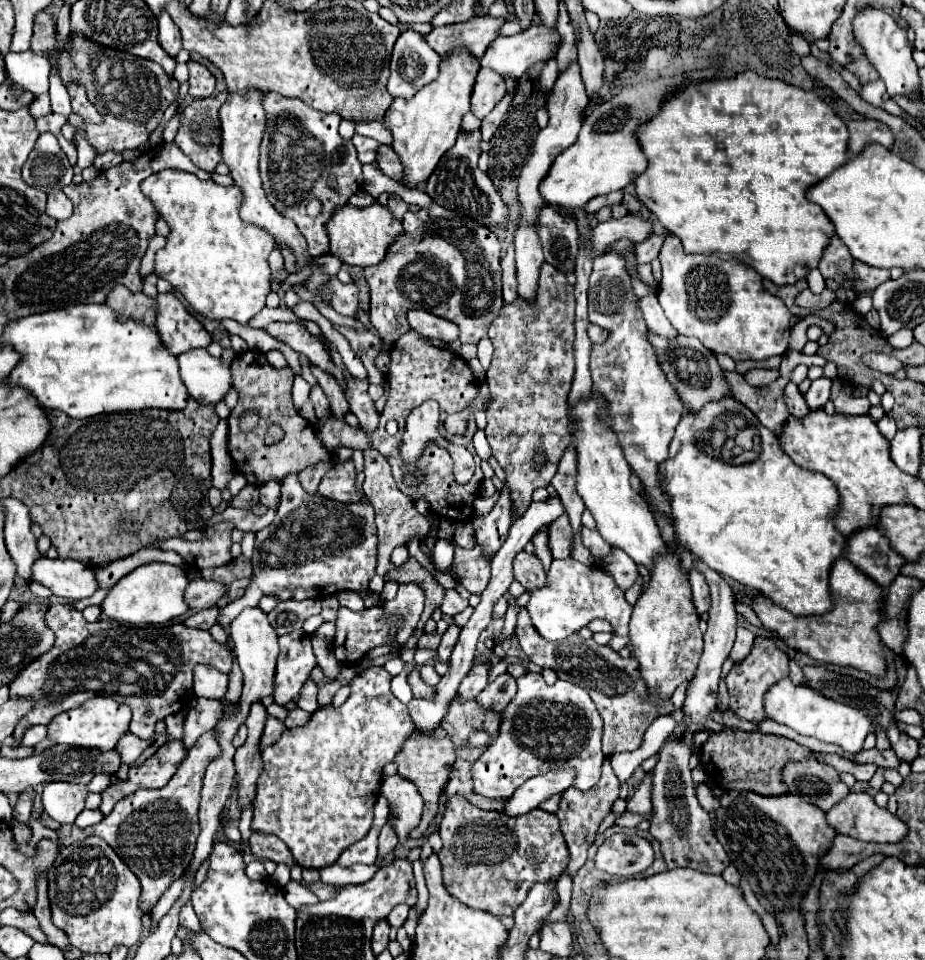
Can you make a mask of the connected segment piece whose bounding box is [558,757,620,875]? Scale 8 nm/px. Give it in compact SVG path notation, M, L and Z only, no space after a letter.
M604 759L604 767L602 767L602 777L598 781L598 785L590 791L580 791L580 789L566 789L566 793L562 793L562 801L560 801L560 811L558 811L558 819L560 819L560 827L564 833L564 839L568 843L568 851L570 851L570 863L566 867L566 873L576 875L576 871L580 869L580 865L586 863L586 851L588 847L594 843L596 839L596 831L602 823L602 819L610 813L614 801L618 799L620 793L620 781L616 779L612 767L610 767L610 759Z

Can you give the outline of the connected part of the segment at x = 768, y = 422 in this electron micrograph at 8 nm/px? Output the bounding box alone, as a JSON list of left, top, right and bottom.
[724,351,826,435]

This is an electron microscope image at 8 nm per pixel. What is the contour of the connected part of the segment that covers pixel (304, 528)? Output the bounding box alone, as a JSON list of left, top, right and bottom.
[218,475,376,629]

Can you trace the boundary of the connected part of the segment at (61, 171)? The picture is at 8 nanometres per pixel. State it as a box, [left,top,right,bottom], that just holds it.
[22,133,72,193]

